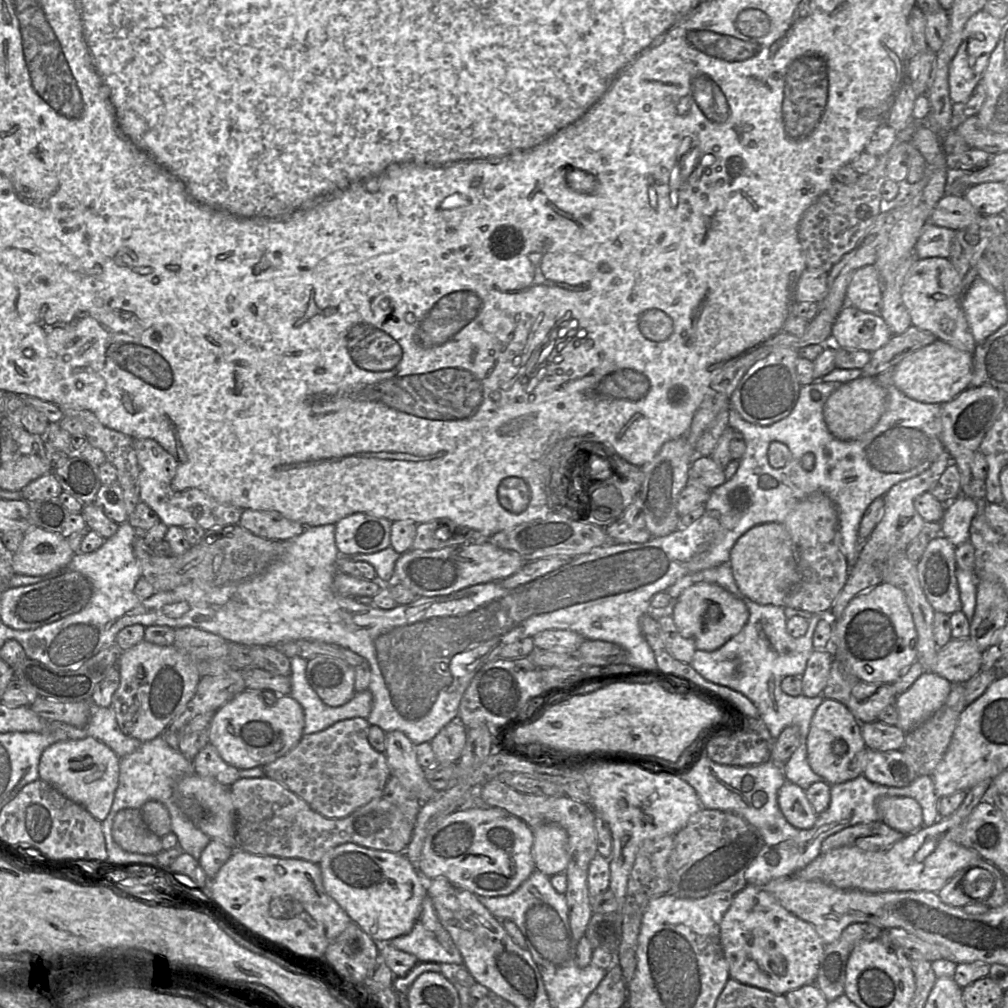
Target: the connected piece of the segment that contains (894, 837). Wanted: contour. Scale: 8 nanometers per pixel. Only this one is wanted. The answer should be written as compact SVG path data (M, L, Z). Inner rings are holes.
M882 821L859 823L828 836L821 844L821 853L856 845L864 850L884 850L901 840L905 834Z

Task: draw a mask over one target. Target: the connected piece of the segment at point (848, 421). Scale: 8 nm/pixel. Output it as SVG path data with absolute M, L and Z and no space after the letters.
M864 376L842 383L827 398L823 417L830 433L842 441L856 440L869 432L878 422L886 406L887 391L872 376Z

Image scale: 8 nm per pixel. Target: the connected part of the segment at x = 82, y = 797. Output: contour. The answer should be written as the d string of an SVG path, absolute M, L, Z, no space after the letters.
M92 736L58 741L43 751L38 766L39 778L102 822L109 814L118 787L119 759L110 747Z

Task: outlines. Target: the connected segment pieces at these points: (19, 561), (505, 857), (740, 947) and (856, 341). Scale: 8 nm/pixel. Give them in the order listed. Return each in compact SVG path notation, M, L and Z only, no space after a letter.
M33 527L13 555L15 574L43 576L59 572L67 567L75 552L67 538L58 533Z
M497 807L457 810L440 821L427 835L419 873L424 880L445 877L477 896L513 893L536 869L532 857L533 829L523 820Z
M754 886L734 895L720 924L720 941L731 979L776 995L814 984L825 950L811 924L786 910L763 888Z
M845 305L832 326L832 343L840 348L873 352L892 337L880 313L859 310Z

